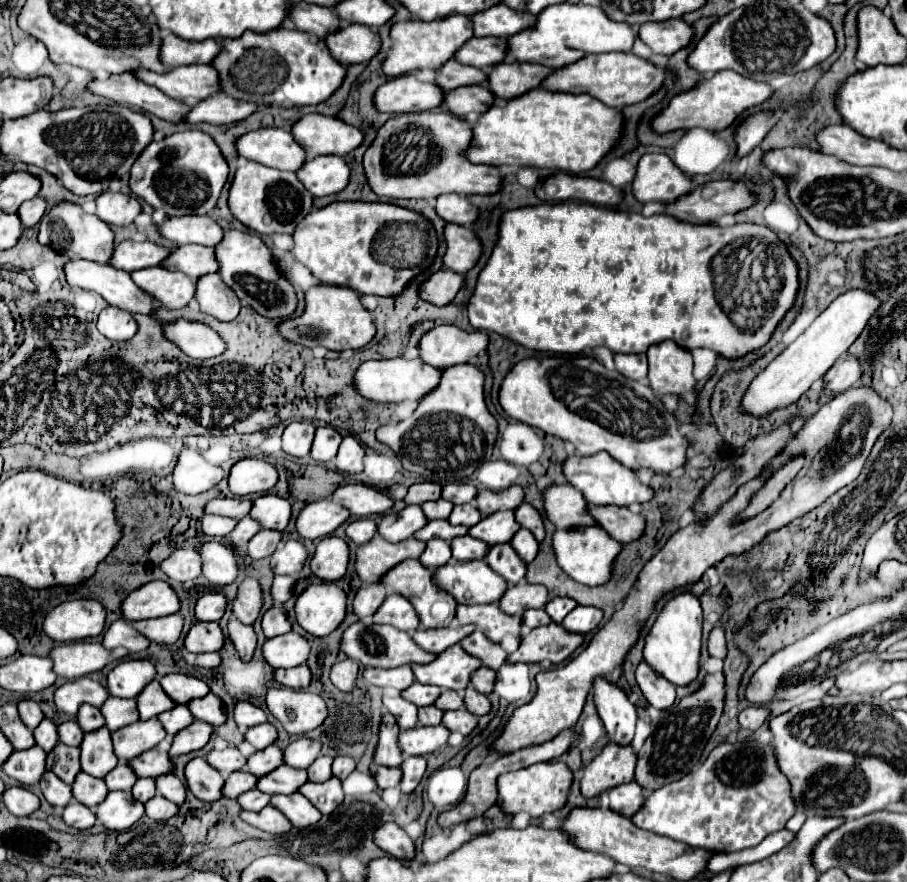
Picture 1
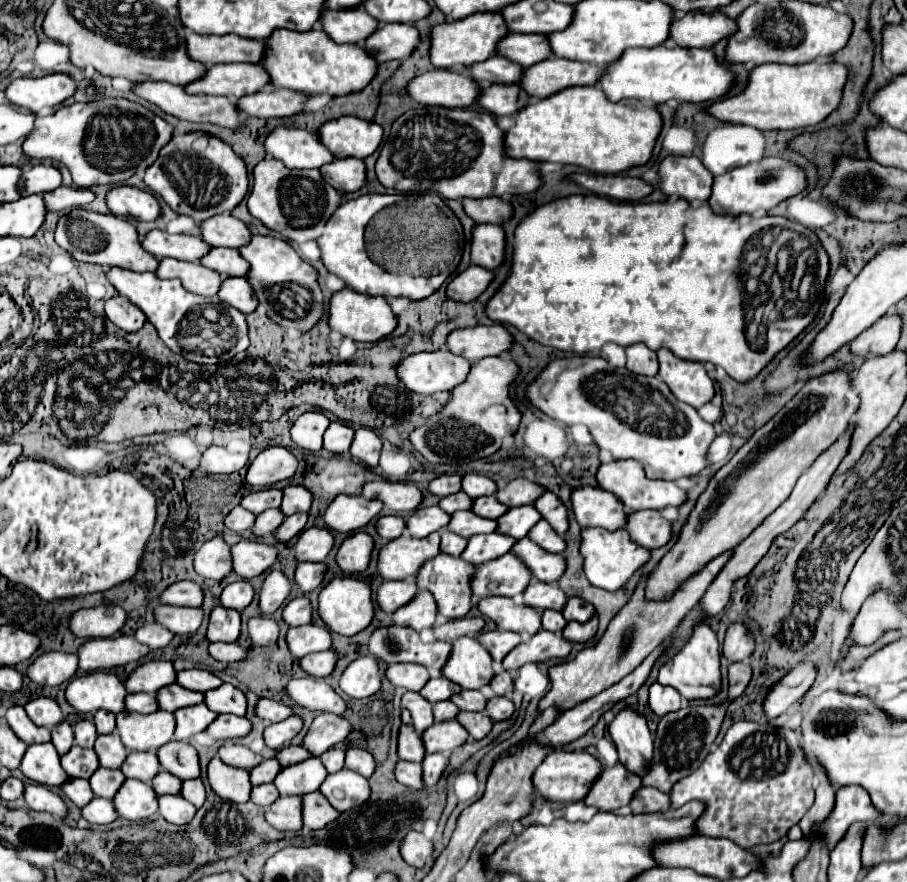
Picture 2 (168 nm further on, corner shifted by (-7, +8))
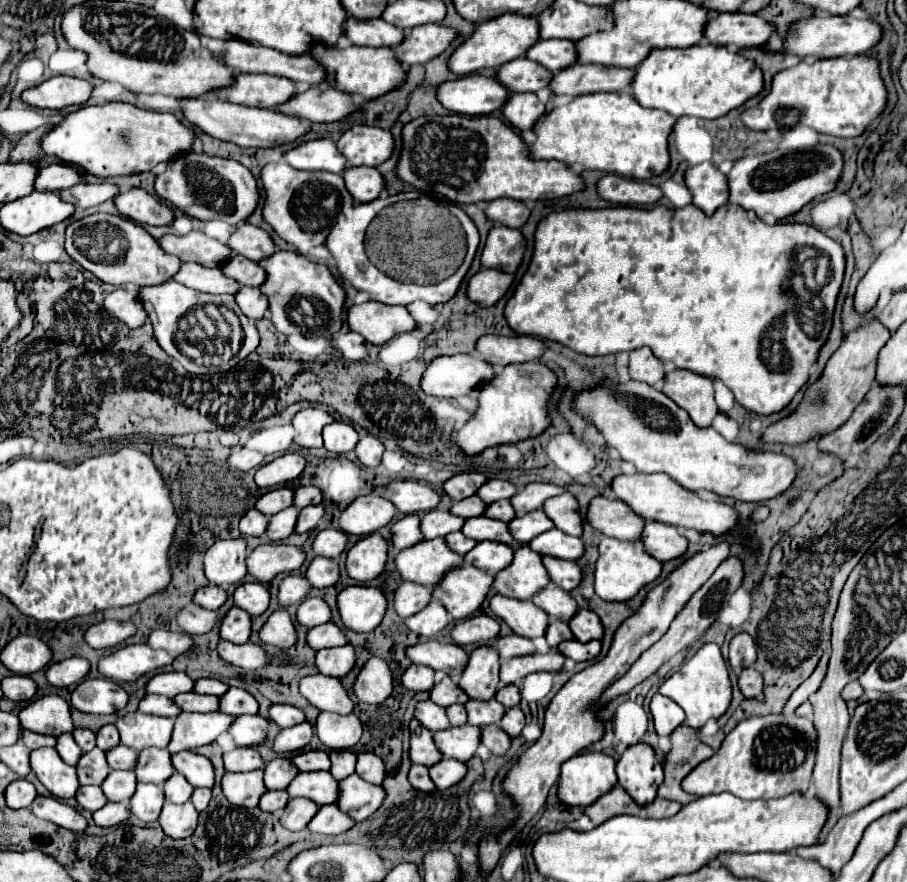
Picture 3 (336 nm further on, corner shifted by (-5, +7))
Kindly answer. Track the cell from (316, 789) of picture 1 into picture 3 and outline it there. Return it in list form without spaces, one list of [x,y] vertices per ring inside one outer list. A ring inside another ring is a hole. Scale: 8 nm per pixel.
[[[354,773],[348,779],[340,781],[338,807],[344,813],[348,813],[354,821],[364,821],[366,817],[380,809],[384,797],[386,797],[384,787],[372,785]]]

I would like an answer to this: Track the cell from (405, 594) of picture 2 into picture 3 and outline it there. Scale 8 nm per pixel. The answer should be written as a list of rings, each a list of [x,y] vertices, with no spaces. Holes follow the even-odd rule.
[[[404,581],[398,589],[396,589],[396,597],[394,597],[394,607],[396,613],[406,619],[412,617],[414,613],[422,611],[430,601],[432,601],[432,587],[428,585],[420,585],[420,583],[410,583]]]

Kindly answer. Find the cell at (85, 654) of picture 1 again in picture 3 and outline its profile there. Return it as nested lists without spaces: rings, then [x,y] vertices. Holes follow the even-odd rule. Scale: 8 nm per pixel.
[[[128,645],[100,659],[98,669],[112,681],[138,681],[142,675],[166,667],[174,657],[166,651],[152,649],[150,645]]]

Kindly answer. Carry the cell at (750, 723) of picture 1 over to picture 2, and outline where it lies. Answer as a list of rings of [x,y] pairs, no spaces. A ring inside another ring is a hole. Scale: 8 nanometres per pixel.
[[[798,664],[794,670],[786,672],[766,694],[762,702],[762,710],[768,718],[776,718],[788,710],[794,702],[798,702],[816,678],[814,664]]]

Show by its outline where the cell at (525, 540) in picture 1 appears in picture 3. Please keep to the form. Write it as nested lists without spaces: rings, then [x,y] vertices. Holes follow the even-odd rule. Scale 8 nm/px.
[[[552,529],[548,533],[542,533],[540,537],[530,541],[530,547],[540,555],[550,555],[558,559],[570,559],[576,561],[584,555],[584,543],[578,537],[570,537],[562,533],[560,529]]]

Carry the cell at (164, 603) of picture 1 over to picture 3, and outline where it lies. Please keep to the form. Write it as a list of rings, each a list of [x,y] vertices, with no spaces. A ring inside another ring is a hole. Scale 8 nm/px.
[[[216,585],[202,587],[194,595],[194,603],[204,605],[206,609],[212,609],[212,611],[218,611],[226,603],[226,599],[228,599],[226,591],[222,587],[216,587]]]

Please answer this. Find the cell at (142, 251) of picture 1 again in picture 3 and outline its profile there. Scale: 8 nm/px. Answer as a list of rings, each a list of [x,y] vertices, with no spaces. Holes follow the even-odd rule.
[[[190,231],[188,235],[166,235],[160,239],[160,245],[166,253],[186,261],[196,261],[204,267],[222,267],[234,253],[228,245],[200,233]]]

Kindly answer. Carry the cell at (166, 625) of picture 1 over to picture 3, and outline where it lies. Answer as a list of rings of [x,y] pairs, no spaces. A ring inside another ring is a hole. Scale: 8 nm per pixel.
[[[196,603],[186,605],[178,613],[178,625],[180,625],[180,629],[186,631],[186,633],[190,633],[190,635],[208,633],[216,625],[216,619],[218,619],[216,611],[204,609],[204,607],[196,605]]]

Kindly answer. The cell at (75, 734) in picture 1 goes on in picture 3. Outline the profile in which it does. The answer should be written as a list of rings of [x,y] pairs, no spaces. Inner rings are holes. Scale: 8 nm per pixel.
[[[74,729],[72,731],[76,743],[80,745],[82,751],[92,751],[96,747],[96,733],[90,729]]]

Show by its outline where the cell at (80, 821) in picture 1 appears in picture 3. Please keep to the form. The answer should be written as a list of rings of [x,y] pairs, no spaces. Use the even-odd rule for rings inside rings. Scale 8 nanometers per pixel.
[[[108,803],[104,809],[92,813],[92,817],[100,827],[116,827],[130,817],[130,807],[126,803]]]

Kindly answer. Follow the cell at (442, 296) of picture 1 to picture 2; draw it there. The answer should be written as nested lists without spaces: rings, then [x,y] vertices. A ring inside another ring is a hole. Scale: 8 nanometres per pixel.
[[[470,266],[448,282],[446,296],[458,302],[472,302],[486,290],[492,278],[494,274],[490,270],[480,268],[480,266]]]

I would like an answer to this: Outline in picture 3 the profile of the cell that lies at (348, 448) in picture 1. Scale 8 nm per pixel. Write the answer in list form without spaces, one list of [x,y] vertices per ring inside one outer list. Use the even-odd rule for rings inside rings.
[[[366,435],[358,441],[356,445],[356,457],[358,461],[364,465],[364,467],[378,467],[380,461],[382,461],[382,453],[384,453],[384,445],[372,437],[372,435]]]

